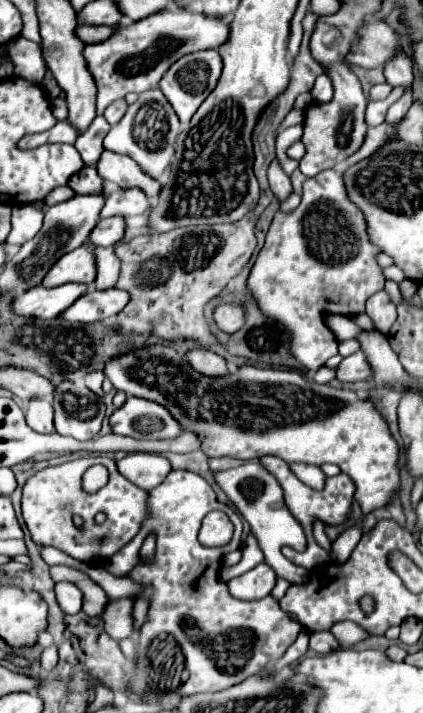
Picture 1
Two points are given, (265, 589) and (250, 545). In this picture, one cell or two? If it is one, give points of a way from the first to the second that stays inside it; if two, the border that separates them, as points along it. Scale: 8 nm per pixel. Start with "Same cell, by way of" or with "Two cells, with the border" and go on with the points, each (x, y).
Two cells, with the border (227, 583), (229, 580), (242, 576), (251, 568), (255, 568), (255, 566), (265, 561)

